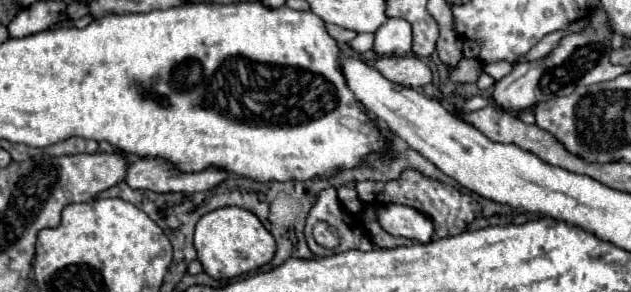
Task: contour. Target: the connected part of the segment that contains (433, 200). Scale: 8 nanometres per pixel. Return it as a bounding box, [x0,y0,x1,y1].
[355,170,481,238]

